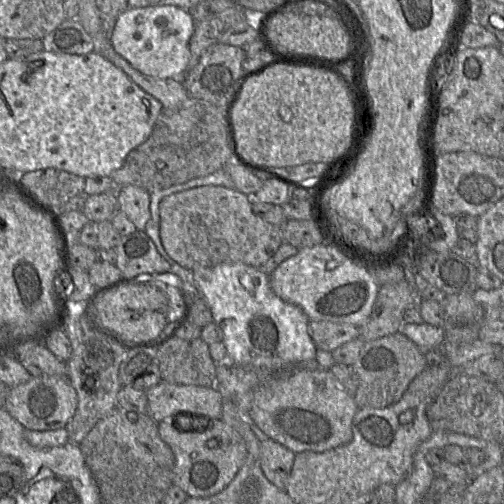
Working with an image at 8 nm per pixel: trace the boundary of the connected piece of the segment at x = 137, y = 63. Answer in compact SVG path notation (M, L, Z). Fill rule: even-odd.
M176 6L129 7L118 16L110 42L142 74L160 79L181 78L189 70L189 41L194 28L191 13Z

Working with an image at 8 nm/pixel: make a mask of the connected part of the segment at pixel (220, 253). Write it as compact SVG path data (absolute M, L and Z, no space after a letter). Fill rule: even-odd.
M223 186L194 187L164 197L159 204L160 239L166 253L188 270L213 267L220 263L244 263L253 267L265 264L283 242L279 226L266 222L252 211L251 197Z

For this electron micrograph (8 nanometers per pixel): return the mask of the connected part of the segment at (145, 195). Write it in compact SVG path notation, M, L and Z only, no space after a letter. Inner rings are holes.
M116 187L119 210L123 212L136 226L137 230L144 230L150 219L150 193L141 187Z

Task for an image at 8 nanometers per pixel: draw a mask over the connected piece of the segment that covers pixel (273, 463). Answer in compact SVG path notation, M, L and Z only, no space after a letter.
M271 438L260 442L260 466L266 478L285 490L295 453Z

